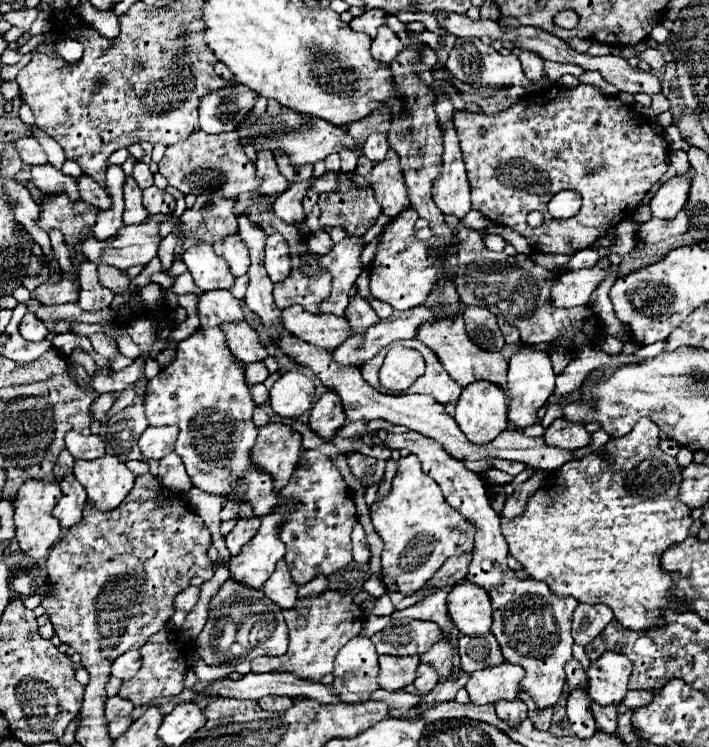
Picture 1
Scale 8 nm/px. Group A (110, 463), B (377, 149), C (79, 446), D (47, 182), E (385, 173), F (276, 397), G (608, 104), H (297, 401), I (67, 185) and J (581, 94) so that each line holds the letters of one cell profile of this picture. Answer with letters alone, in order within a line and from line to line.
A
B
C
D I
E
F H
G J

